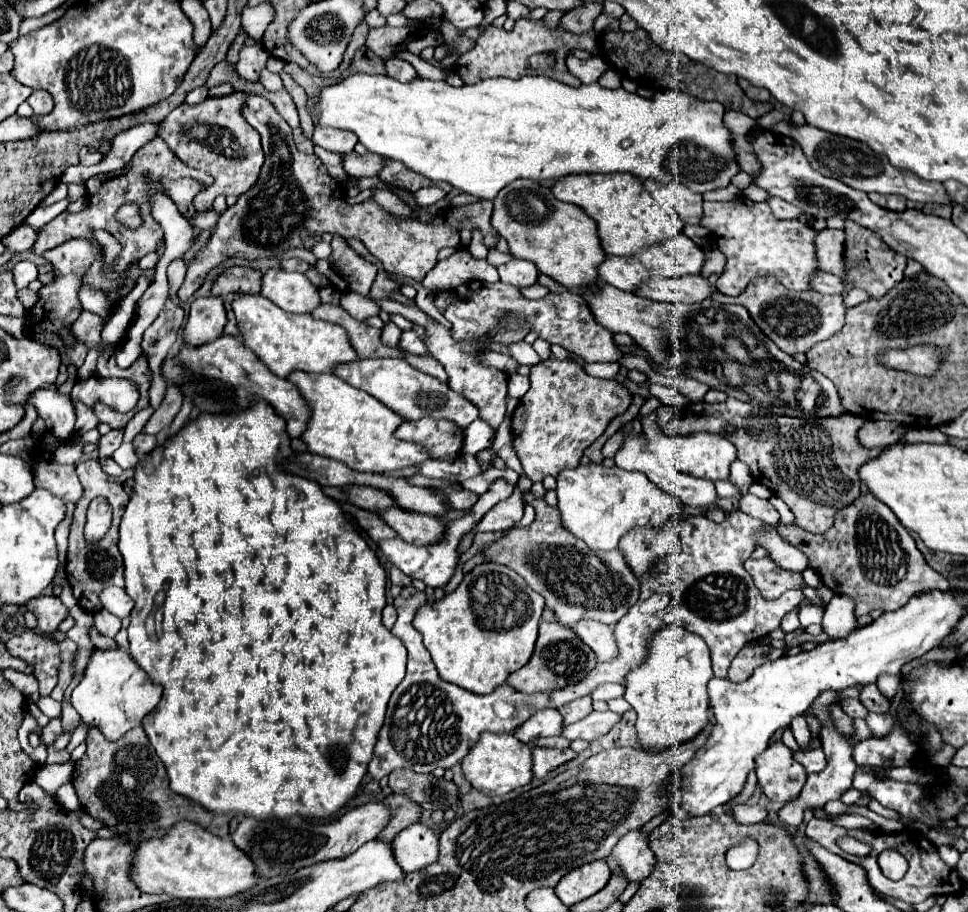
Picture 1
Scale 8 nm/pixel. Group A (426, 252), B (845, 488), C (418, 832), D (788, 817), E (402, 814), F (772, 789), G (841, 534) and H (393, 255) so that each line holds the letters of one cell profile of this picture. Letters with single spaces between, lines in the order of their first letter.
A H
B
C
D
E
F
G

